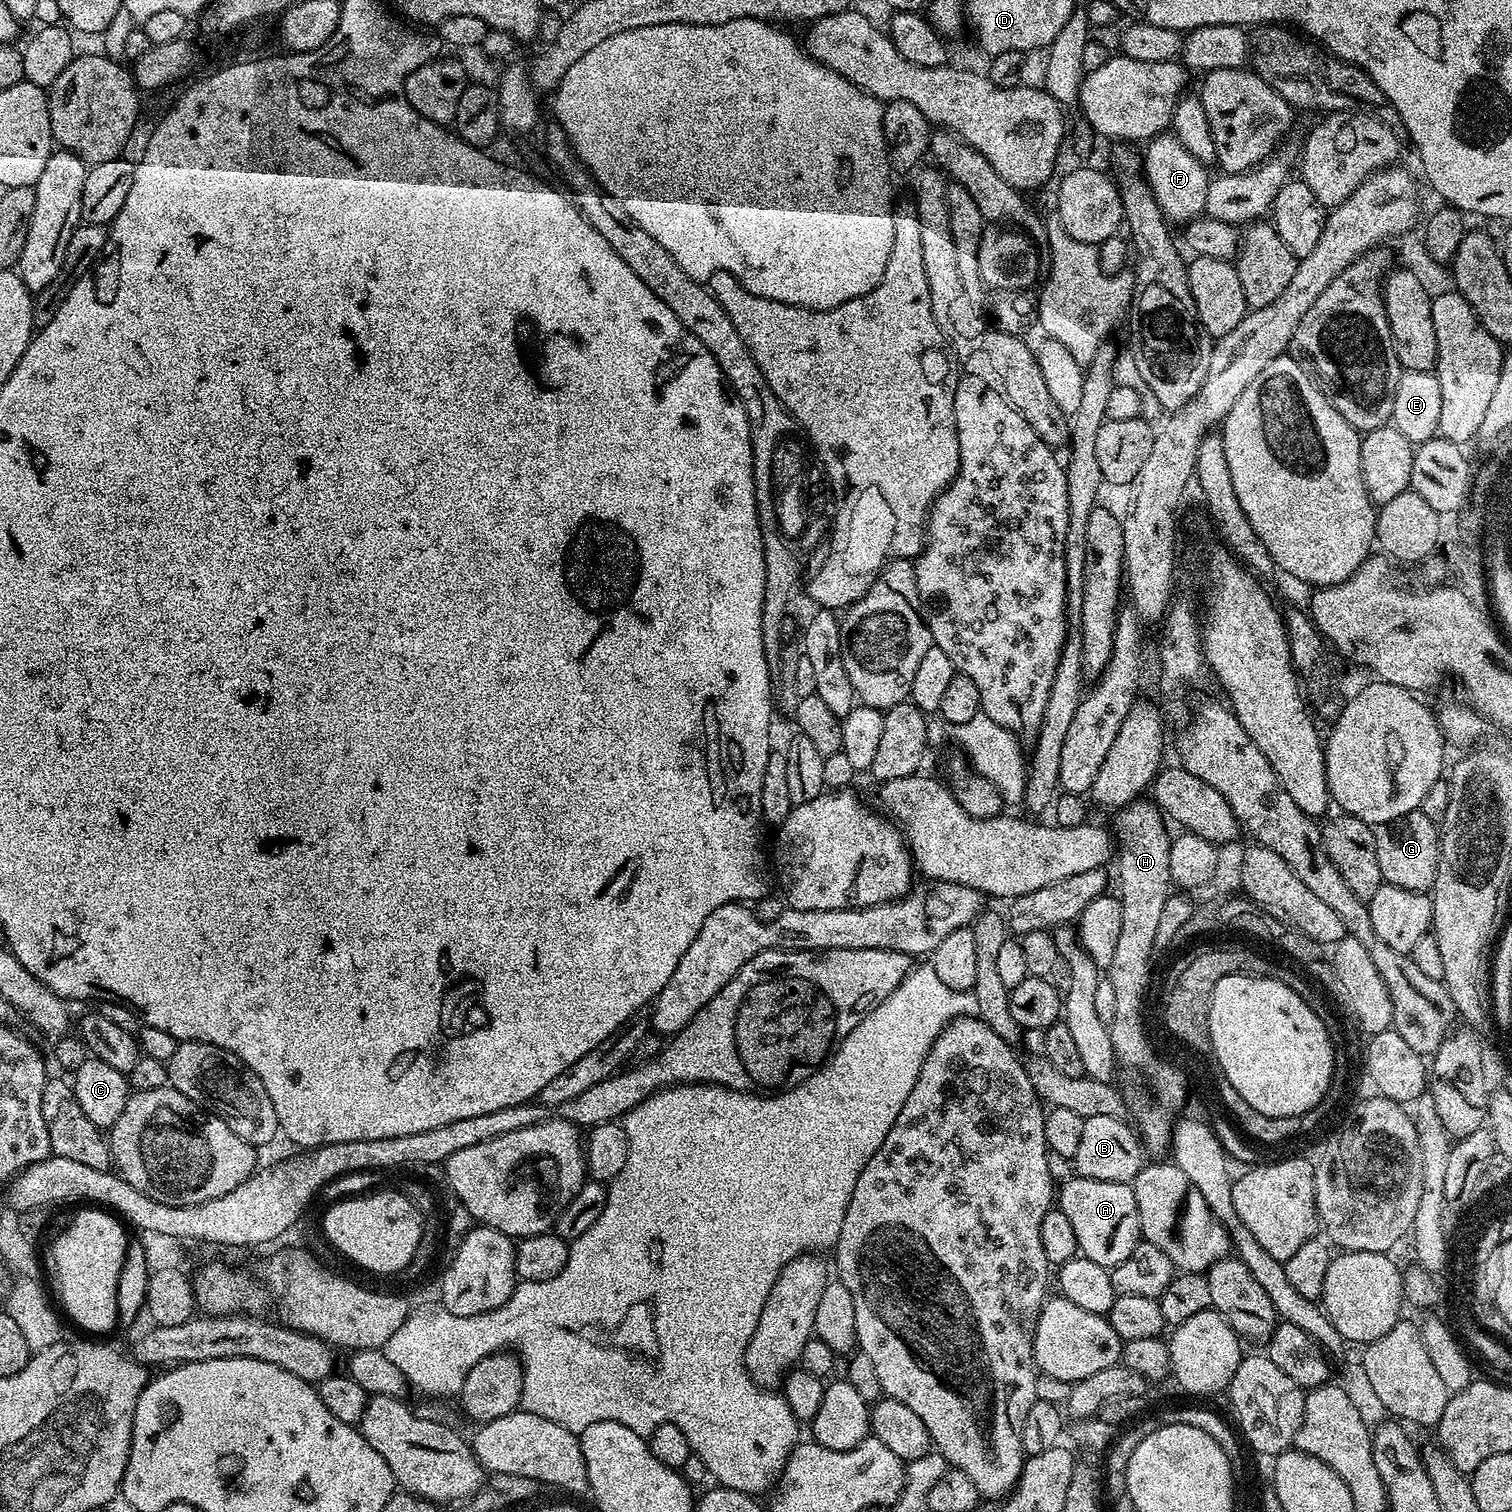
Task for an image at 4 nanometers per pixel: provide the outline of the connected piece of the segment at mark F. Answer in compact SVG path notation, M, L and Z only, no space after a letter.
M1161 134L1147 141L1142 152L1142 172L1156 199L1156 205L1162 210L1164 219L1173 225L1183 226L1190 220L1204 215L1206 206L1206 190L1210 179L1209 169L1175 134Z

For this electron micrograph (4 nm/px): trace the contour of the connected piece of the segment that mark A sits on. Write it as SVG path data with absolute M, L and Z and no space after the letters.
M1073 1175L1058 1188L1058 1206L1074 1226L1078 1237L1079 1255L1098 1262L1098 1266L1114 1269L1118 1262L1126 1262L1142 1243L1138 1222L1138 1202L1134 1202L1131 1184L1098 1182L1094 1178Z

